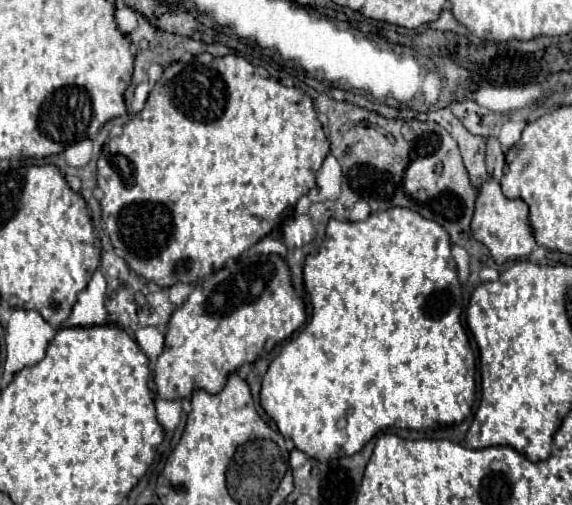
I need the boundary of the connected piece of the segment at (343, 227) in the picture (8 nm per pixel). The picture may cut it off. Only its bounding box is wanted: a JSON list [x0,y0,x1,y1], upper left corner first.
[260,207,476,461]

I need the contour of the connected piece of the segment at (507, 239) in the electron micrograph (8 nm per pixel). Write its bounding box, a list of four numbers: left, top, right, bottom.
[472,175,536,265]

